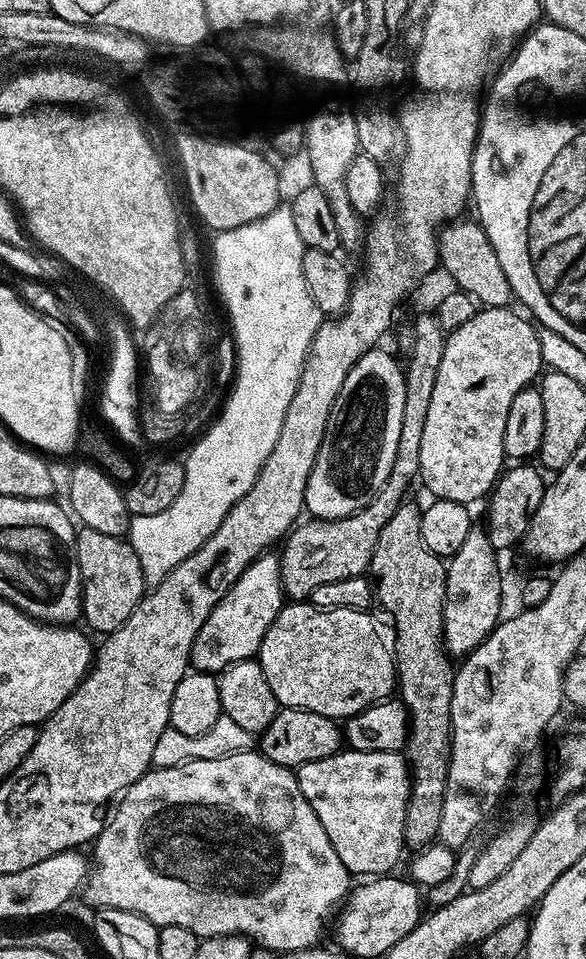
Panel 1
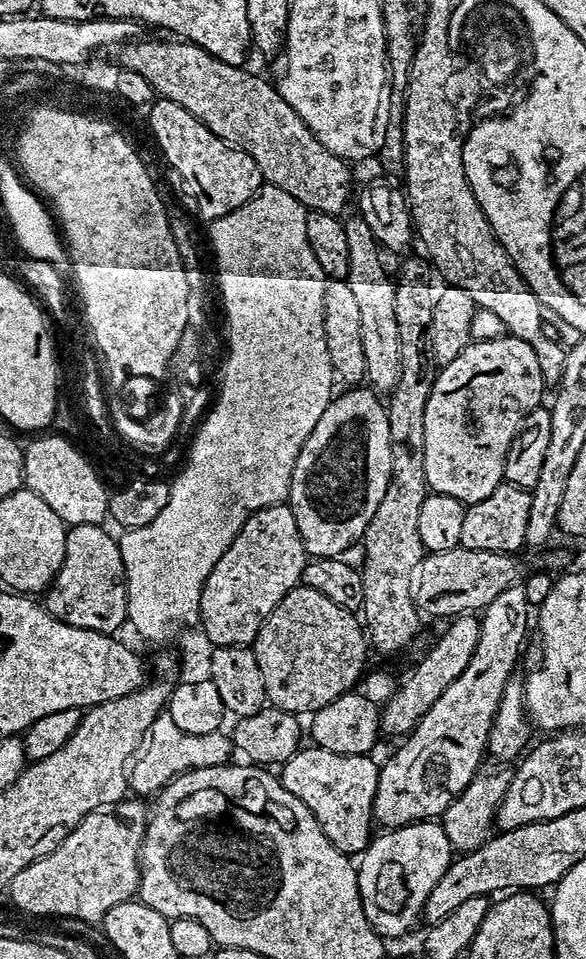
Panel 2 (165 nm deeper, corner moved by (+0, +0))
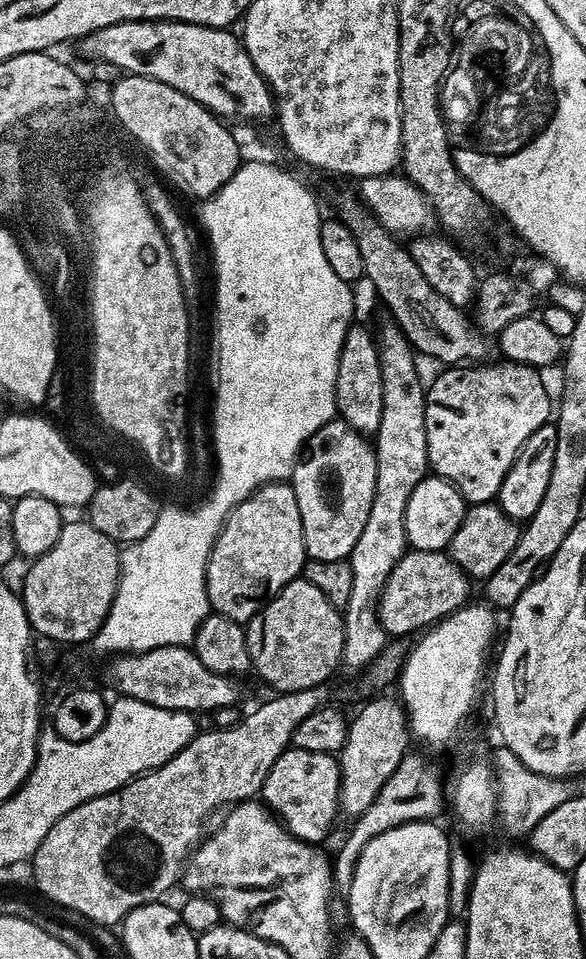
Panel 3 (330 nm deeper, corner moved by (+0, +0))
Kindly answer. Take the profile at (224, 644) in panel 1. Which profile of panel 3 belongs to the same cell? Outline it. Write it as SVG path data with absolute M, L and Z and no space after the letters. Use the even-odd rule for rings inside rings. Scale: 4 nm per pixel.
M291 483L263 484L250 498L238 505L224 521L212 552L208 555L208 602L211 611L231 620L247 622L260 613L261 608L277 596L292 580L303 573L306 563L302 514L298 514L298 498L294 498Z

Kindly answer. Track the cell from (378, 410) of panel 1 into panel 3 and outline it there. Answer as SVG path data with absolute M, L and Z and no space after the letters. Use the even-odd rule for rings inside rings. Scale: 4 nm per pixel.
M333 418L321 426L302 449L302 458L292 465L290 483L294 498L298 498L298 514L302 514L304 550L314 560L343 560L351 557L354 546L366 526L370 506L374 502L376 481L376 453L361 433L356 432L345 420Z

